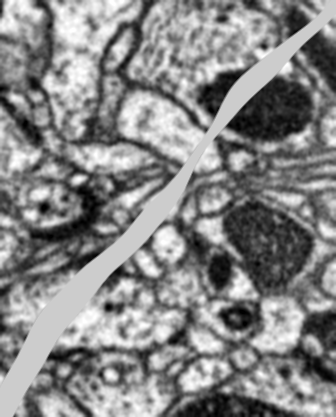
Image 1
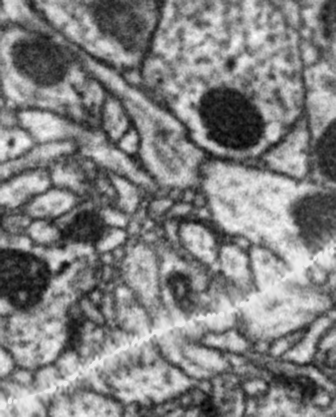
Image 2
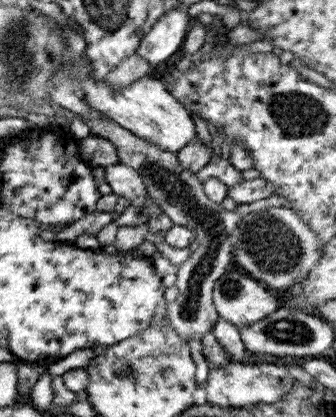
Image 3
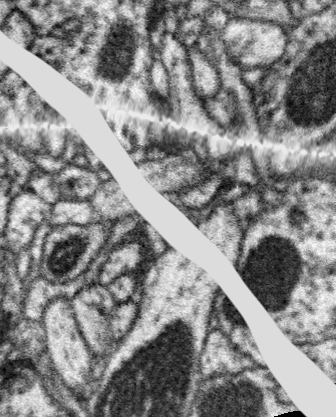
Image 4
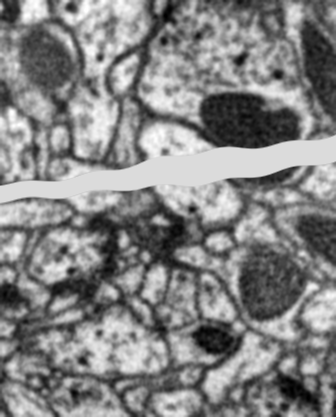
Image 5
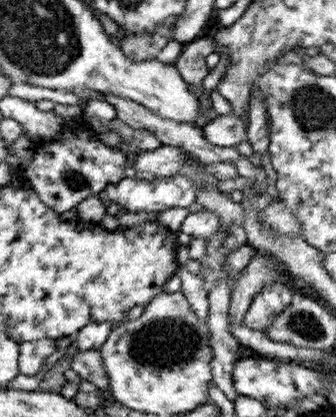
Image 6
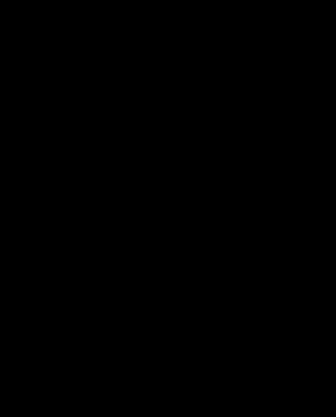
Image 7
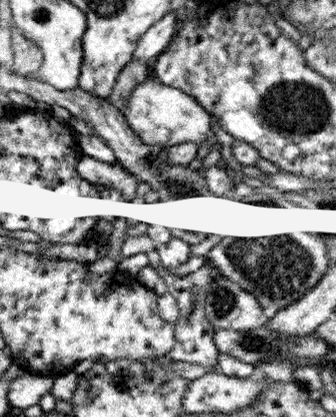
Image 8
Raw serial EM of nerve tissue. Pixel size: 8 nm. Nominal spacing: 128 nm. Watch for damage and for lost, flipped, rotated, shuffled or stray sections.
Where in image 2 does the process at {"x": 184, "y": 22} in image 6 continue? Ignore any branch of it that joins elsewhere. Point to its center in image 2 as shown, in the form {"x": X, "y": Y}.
{"x": 114, "y": 122}

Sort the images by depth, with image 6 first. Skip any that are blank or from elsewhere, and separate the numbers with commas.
6, 3, 8, 1, 5, 4, 2

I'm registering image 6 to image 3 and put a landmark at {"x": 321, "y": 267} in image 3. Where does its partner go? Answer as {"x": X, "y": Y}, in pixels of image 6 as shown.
{"x": 331, "y": 260}

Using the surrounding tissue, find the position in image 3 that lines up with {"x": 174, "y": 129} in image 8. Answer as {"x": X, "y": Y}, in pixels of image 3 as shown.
{"x": 173, "y": 140}

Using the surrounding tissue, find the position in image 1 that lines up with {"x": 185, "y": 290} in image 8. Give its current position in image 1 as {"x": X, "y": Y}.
{"x": 187, "y": 272}

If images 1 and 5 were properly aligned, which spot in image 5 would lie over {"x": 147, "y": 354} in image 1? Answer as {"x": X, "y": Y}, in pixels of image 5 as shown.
{"x": 133, "y": 376}

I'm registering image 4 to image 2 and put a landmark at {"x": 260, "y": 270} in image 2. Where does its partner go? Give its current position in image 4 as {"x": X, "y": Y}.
{"x": 106, "y": 315}

